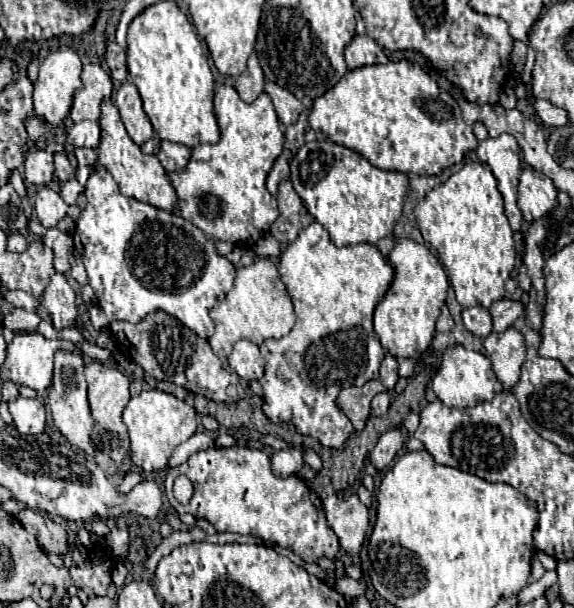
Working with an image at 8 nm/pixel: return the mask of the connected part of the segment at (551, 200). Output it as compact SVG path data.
M525 167L519 179L517 205L527 223L551 213L557 207L557 189L553 181L547 175L541 175L541 171Z

